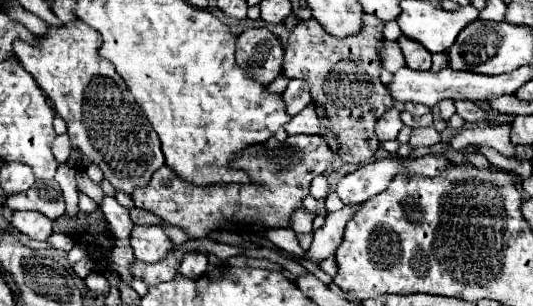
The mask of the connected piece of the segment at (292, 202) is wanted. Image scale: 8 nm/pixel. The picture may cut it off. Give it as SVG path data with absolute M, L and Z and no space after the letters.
M293 135L285 143L275 137L265 145L247 147L245 155L233 163L235 169L251 171L251 177L261 183L249 185L209 185L195 187L181 181L167 165L163 165L147 187L139 187L133 193L135 207L145 209L161 217L167 225L183 229L189 239L203 239L211 231L225 229L229 233L255 233L273 227L287 227L291 213L301 207L305 195L309 195L309 183L321 175L333 161L333 151L319 135Z

